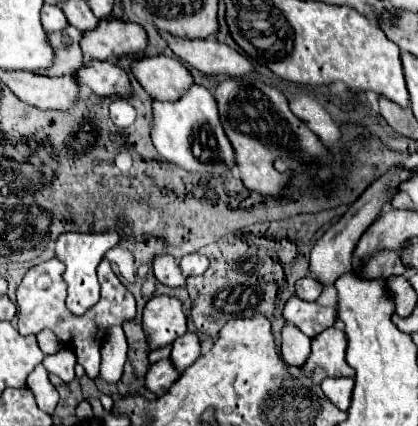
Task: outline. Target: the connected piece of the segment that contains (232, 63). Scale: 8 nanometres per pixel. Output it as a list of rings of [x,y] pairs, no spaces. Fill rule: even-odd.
[[[165,36],[165,40],[183,62],[191,64],[193,68],[205,74],[225,74],[231,78],[239,78],[255,72],[255,66],[249,62],[247,56],[217,40],[189,40],[175,36]]]

